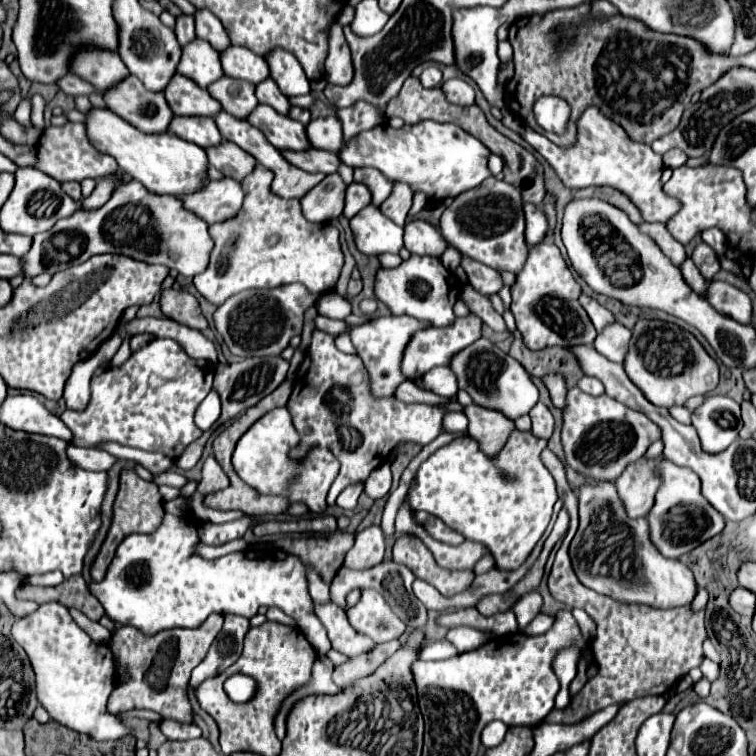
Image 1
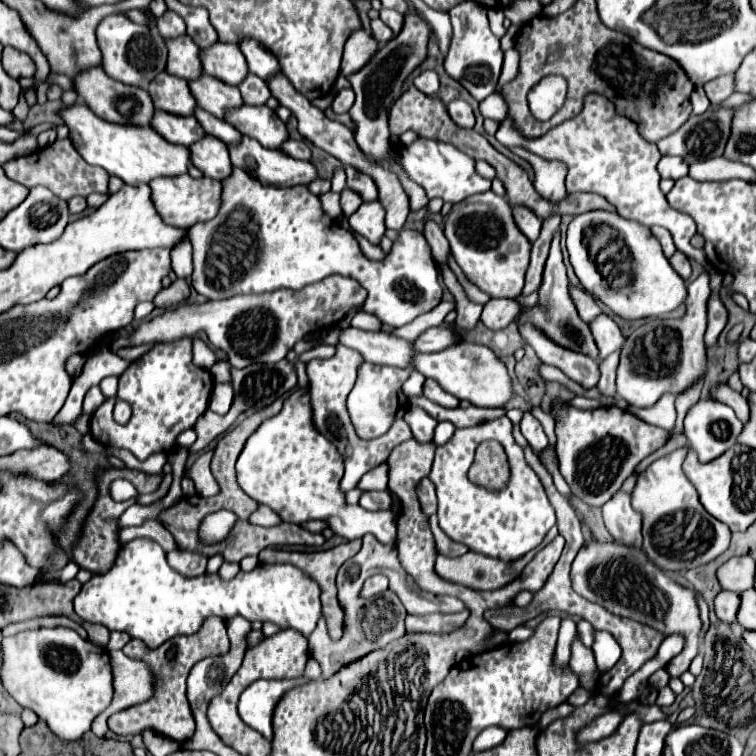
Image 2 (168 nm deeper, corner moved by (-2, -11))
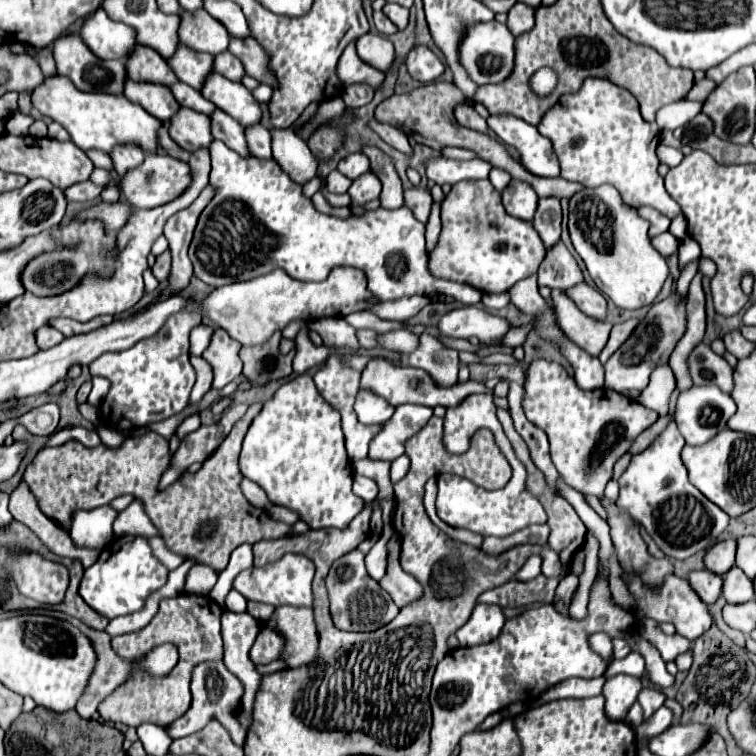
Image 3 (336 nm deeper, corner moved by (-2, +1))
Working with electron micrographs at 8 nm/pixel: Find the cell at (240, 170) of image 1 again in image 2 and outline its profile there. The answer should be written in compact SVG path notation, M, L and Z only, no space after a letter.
M205 134L203 140L189 146L189 158L191 164L203 172L203 176L213 180L225 180L233 168L227 146L211 134Z

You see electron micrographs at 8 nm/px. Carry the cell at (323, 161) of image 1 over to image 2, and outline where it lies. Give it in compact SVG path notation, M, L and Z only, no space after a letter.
M243 136L241 142L237 142L237 144L227 144L227 150L229 150L233 166L243 168L249 176L257 178L261 184L267 184L267 186L291 188L291 186L297 186L297 184L309 184L311 180L317 178L317 172L315 172L311 162L295 160L295 158L291 158L291 156L279 152L279 150L263 148L257 140L251 140L249 136Z

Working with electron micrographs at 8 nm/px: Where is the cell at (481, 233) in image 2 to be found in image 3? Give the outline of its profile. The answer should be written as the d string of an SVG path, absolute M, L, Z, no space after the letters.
M489 180L455 184L441 204L441 222L443 230L437 248L429 254L429 270L435 276L447 278L451 282L463 282L483 292L505 292L513 288L519 280L533 274L545 256L545 246L533 224L509 216L501 204L501 194L493 188Z

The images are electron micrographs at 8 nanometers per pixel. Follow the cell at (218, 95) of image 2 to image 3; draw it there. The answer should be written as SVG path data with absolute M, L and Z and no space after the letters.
M183 44L175 52L175 56L169 58L167 62L173 68L173 72L179 76L179 80L193 86L195 90L201 90L207 76L211 76L215 72L211 54L195 52Z

